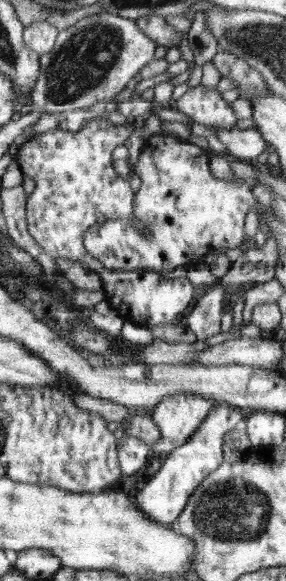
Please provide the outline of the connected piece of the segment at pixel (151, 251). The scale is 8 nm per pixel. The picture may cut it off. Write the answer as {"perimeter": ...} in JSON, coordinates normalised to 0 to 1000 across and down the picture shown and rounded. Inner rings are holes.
{"perimeter":[[[552,231],[531,232],[503,243],[497,262],[486,267],[483,275],[486,279],[476,281],[476,284],[455,284],[462,298],[483,299],[493,313],[486,329],[472,337],[469,351],[476,358],[469,358],[462,368],[469,368],[469,375],[476,375],[476,379],[490,379],[497,392],[510,392],[510,396],[524,399],[524,408],[503,408],[503,404],[497,404],[497,398],[490,398],[490,394],[476,394],[476,391],[469,391],[448,377],[399,377],[385,380],[364,377],[343,380],[336,386],[322,387],[322,392],[304,396],[301,408],[290,411],[290,417],[294,423],[304,425],[308,435],[315,435],[315,439],[322,439],[332,446],[343,446],[364,460],[402,468],[486,468],[490,465],[531,465],[538,470],[580,470],[622,461],[622,458],[657,456],[668,460],[685,454],[710,453],[720,448],[734,448],[752,430],[773,429],[776,425],[818,429],[829,423],[860,423],[864,411],[853,401],[853,382],[867,363],[888,355],[899,355],[895,339],[857,312],[839,306],[825,306],[818,313],[783,313],[783,310],[748,306],[748,303],[741,303],[741,296],[734,296],[734,289],[727,289],[727,265],[720,265],[720,256],[706,256],[703,253],[661,244],[633,243],[601,232]]]}

